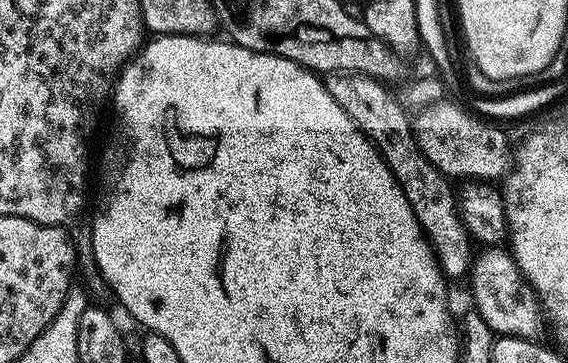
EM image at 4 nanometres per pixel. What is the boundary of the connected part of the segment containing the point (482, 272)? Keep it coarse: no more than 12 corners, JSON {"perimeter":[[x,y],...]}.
{"perimeter":[[503,246],[469,267],[473,311],[499,336],[534,337],[538,305]]}

